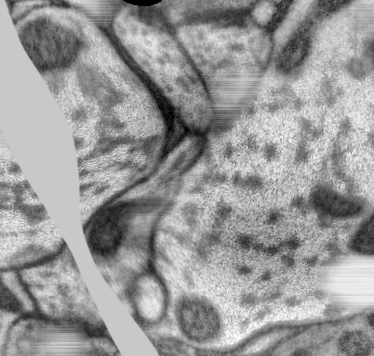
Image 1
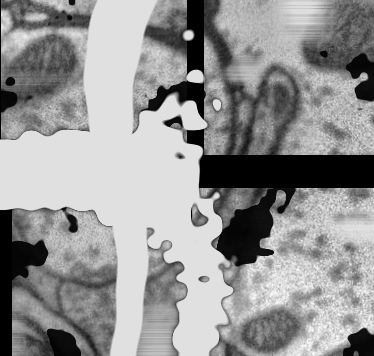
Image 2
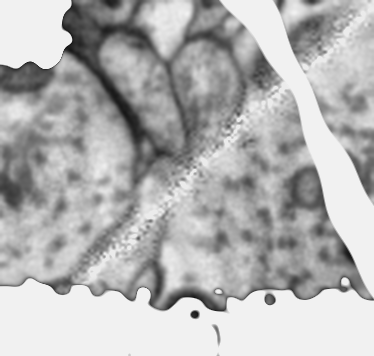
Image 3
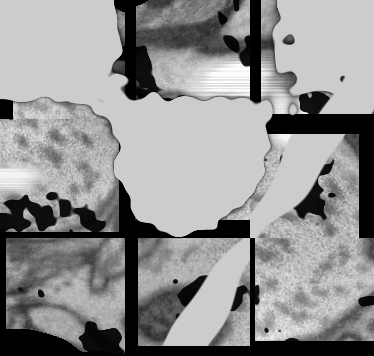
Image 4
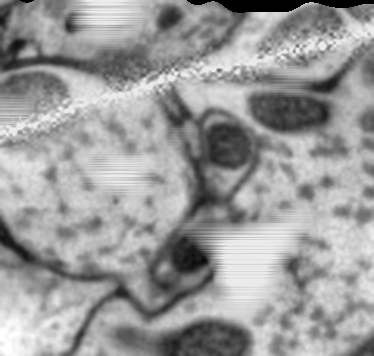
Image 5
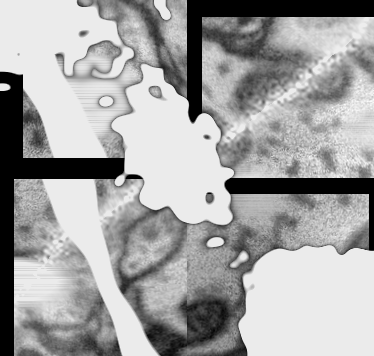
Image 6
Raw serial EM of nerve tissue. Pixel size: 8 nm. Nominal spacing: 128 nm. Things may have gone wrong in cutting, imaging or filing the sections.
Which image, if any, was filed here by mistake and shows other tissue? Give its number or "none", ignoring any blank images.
none

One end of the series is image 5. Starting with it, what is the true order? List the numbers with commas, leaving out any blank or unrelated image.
5, 4, 6, 2, 3, 1

